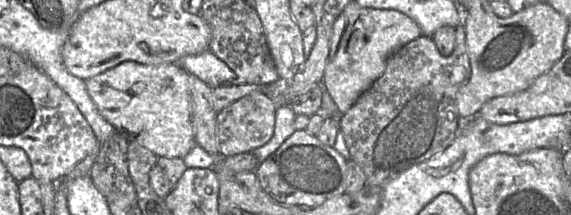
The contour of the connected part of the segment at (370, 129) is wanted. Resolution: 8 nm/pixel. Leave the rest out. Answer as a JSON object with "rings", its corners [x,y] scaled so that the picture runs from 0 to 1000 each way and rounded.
{"rings":[[[813,116],[800,121],[797,144],[797,223],[786,260],[772,256],[758,181],[743,163],[695,233],[680,270],[667,358],[594,549],[615,744],[639,805],[641,865],[671,870],[680,837],[716,777],[778,702],[797,647],[806,549],[799,437],[825,344]]]}

